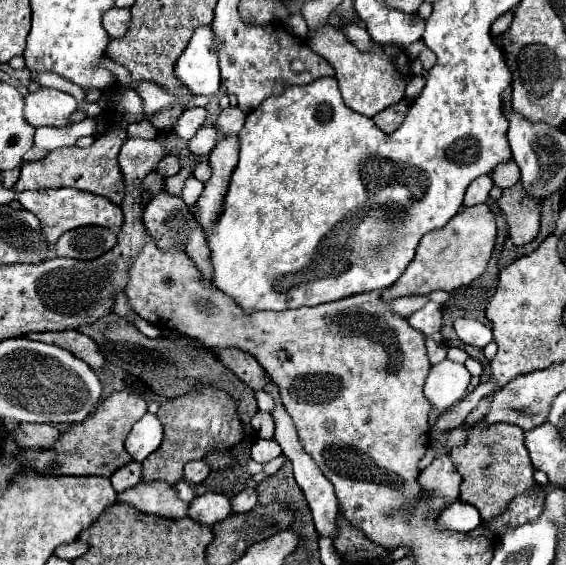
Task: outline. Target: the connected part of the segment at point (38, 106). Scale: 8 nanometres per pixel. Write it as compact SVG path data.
M40 87L34 93L26 95L24 117L34 127L66 127L70 113L78 107L76 99L70 93Z

